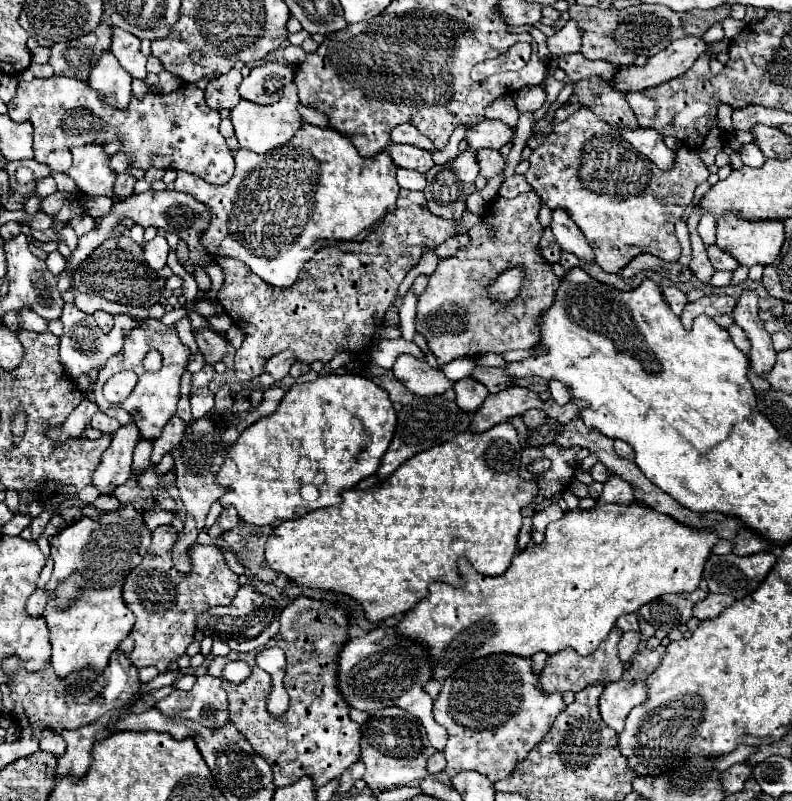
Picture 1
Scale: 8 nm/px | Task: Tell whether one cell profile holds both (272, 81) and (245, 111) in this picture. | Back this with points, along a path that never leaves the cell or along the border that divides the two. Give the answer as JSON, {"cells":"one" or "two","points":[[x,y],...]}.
{"cells":"two","points":[[242,99],[250,100],[252,103],[255,104],[274,104],[275,102],[278,102],[281,99],[285,84],[290,81],[294,81]]}

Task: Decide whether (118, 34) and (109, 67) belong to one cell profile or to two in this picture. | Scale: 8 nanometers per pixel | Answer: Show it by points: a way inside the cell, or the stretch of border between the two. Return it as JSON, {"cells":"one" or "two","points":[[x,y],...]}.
{"cells":"two","points":[[110,49],[121,63],[121,66],[134,79]]}

